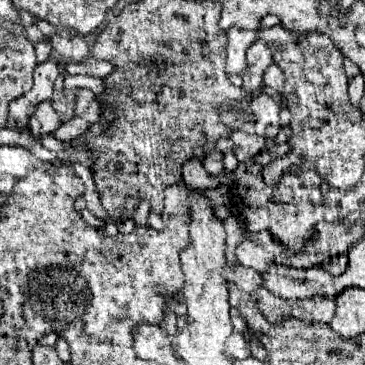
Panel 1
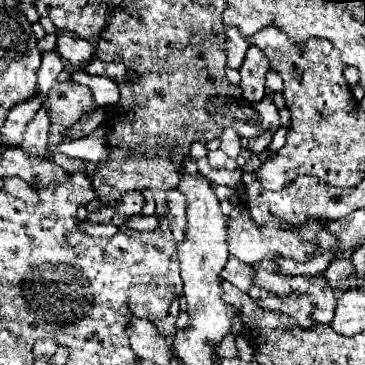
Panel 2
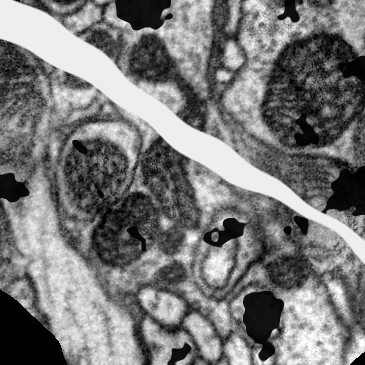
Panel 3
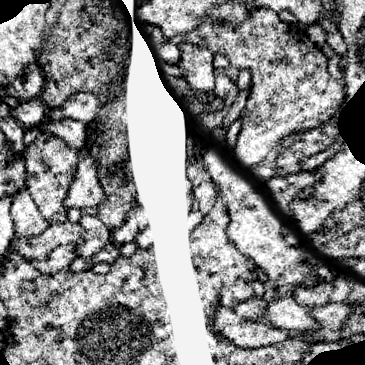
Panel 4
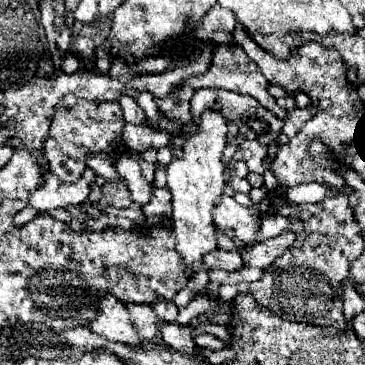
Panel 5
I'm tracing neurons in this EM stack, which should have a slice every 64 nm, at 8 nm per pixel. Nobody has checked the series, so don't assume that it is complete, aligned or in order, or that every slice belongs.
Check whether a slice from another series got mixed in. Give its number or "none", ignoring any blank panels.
3

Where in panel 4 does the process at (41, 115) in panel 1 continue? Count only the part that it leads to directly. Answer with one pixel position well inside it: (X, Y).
(30, 224)

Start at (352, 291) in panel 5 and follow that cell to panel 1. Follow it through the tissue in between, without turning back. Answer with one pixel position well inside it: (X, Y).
(336, 266)

